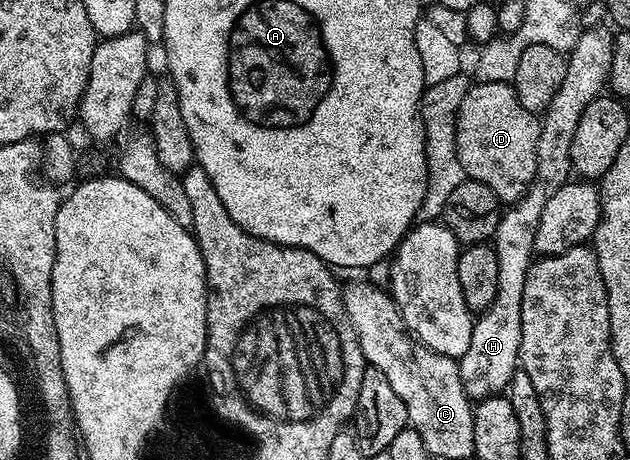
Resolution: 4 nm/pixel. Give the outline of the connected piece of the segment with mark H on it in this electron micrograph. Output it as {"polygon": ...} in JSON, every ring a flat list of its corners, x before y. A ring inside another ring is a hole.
{"polygon":[[607,25,581,29,571,53,567,55,566,76,554,100,543,111,536,153,536,175,527,192,501,213,494,235,494,249,498,256,498,292,494,304,473,321,470,348,458,360,464,391,469,398,479,400,507,391,520,360,522,344,522,292,526,292,526,276,534,261,534,236,542,220,546,200,558,192,573,173,570,144,578,120,586,112,586,104,605,93,610,76,610,60,614,56,614,34],[508,210,508,211,507,211]]}

